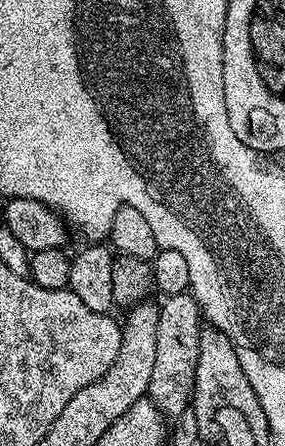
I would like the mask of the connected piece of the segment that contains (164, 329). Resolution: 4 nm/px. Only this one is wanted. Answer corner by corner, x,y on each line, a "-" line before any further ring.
193,294
168,295
161,300
156,321
156,361
152,368
148,398
167,420
179,419
191,406
203,326
202,308

